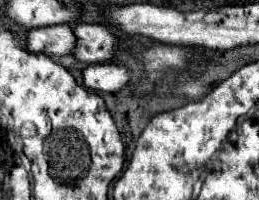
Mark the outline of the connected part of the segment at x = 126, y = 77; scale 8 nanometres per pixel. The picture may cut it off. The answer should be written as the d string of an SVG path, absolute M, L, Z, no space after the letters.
M93 64L83 70L83 82L97 92L119 92L131 80L131 72L117 64Z

